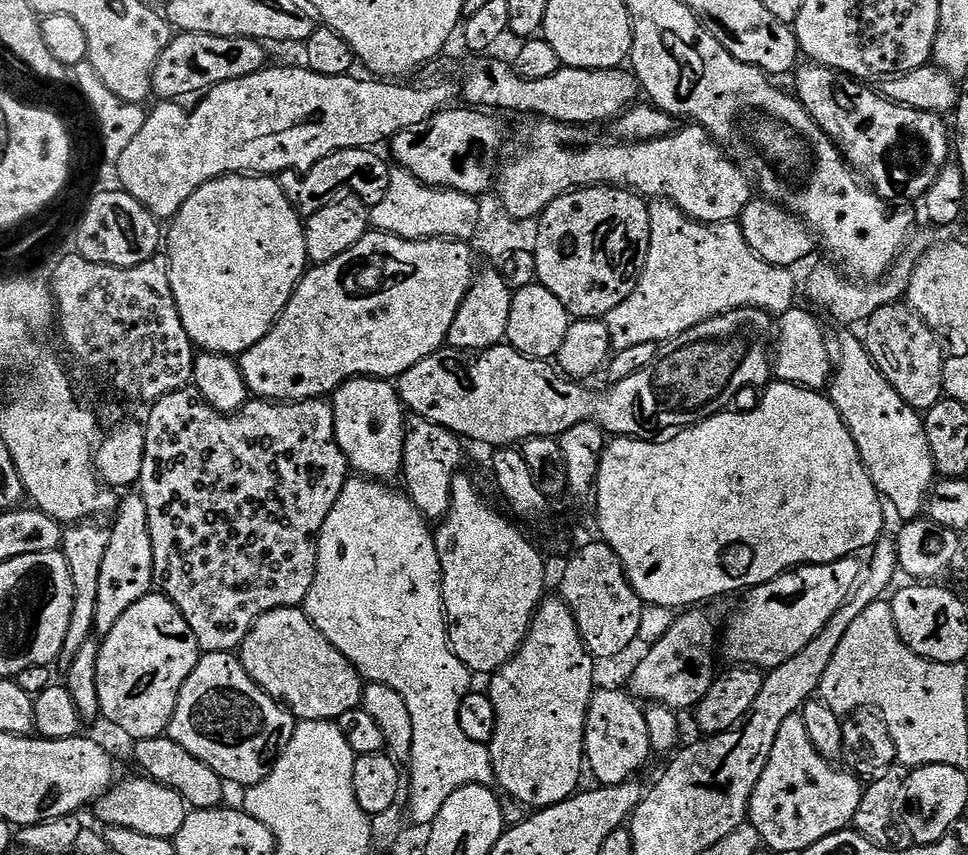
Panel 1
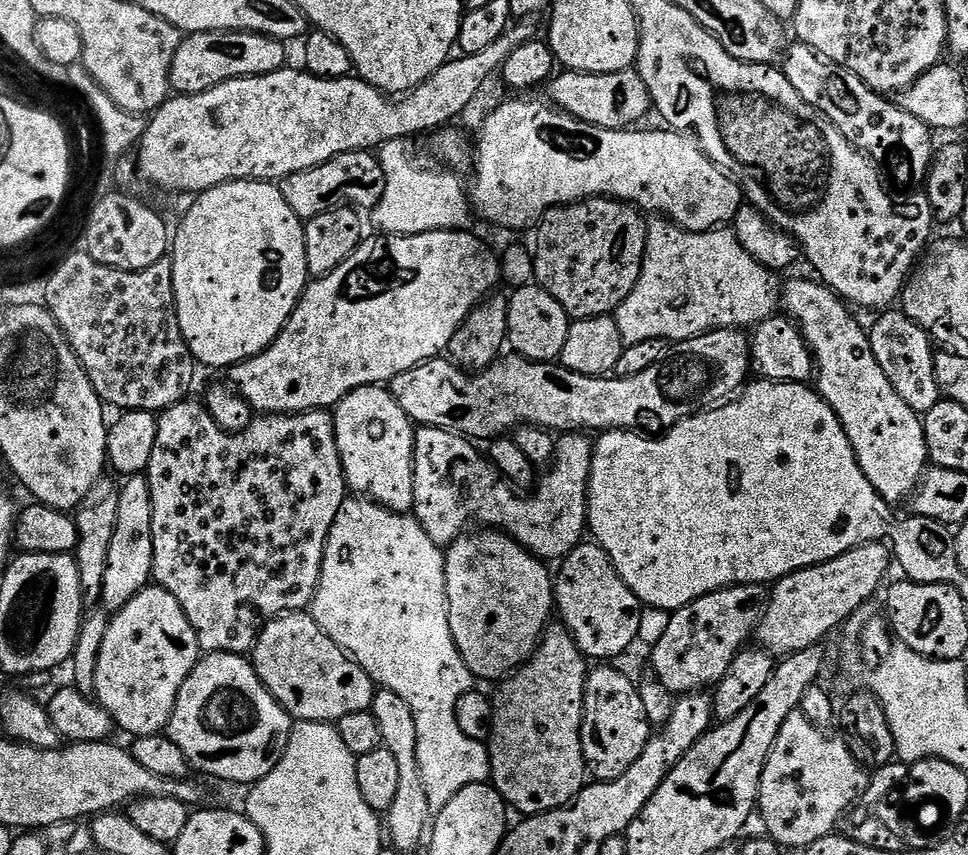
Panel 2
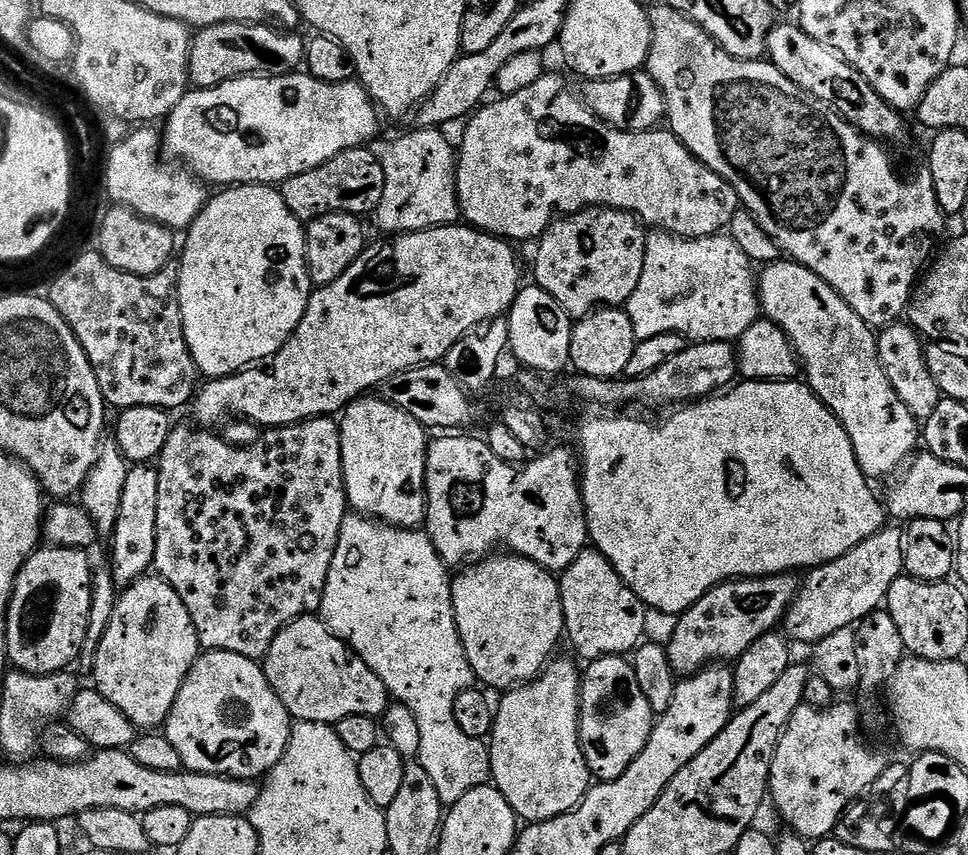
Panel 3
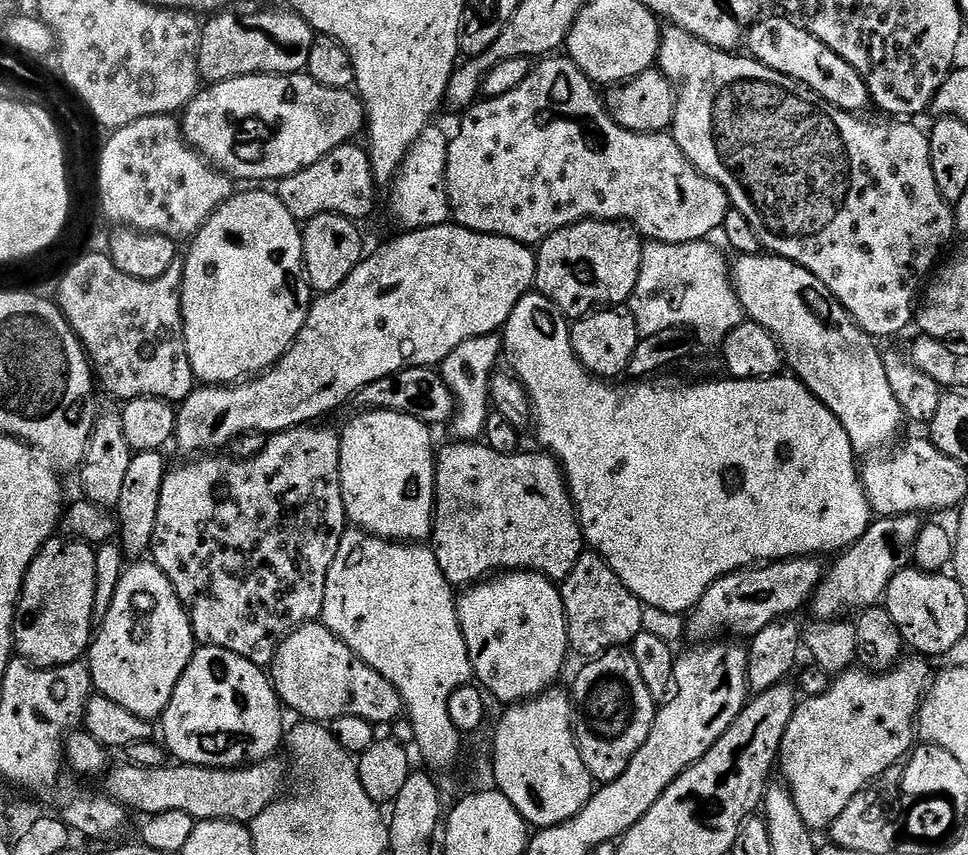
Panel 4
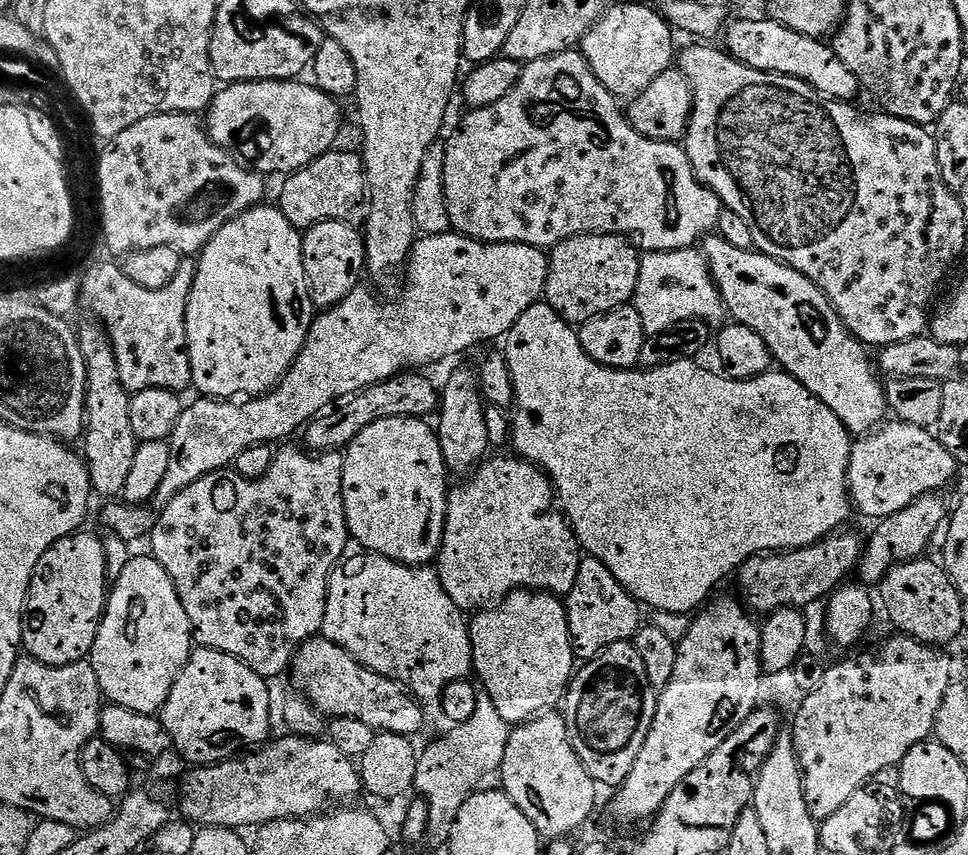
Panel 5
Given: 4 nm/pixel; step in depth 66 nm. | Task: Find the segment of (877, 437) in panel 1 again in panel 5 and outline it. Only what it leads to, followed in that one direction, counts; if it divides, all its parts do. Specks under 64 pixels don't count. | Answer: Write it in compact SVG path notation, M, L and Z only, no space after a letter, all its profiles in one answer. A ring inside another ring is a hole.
M712 234L703 241L702 251L712 272L714 282L718 286L720 296L724 299L727 315L742 326L750 326L762 342L772 352L772 359L783 371L794 377L810 394L814 394L848 427L853 437L867 436L877 426L885 423L889 415L888 397L885 385L874 367L874 360L868 357L869 349L853 336L844 324L844 319L836 313L836 307L822 294L822 290L810 278L806 278L789 264L775 260L752 248L738 250L738 246L730 246L718 234Z

